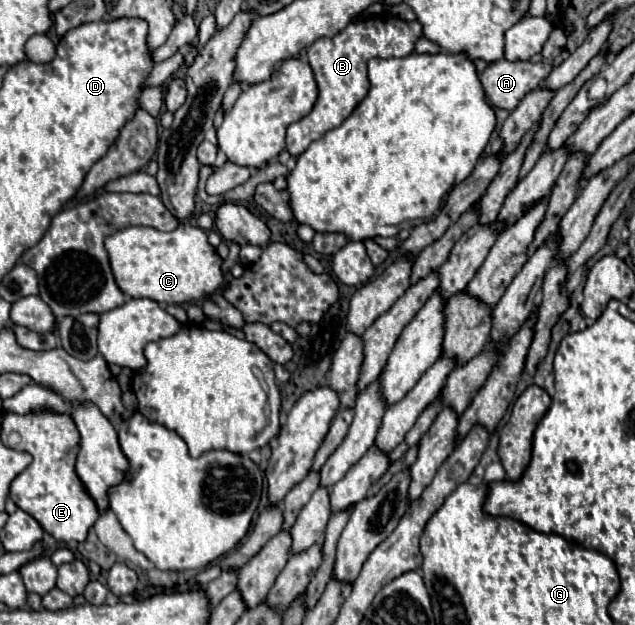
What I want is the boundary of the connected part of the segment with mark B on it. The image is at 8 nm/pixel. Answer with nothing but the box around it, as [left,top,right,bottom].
[286,16,422,156]

